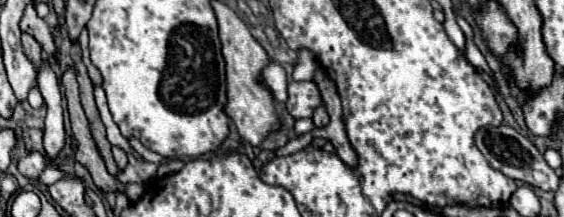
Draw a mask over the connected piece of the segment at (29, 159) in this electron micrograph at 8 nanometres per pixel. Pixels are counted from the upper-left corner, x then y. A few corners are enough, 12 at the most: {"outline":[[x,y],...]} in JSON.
{"outline":[[41,153],[19,159],[19,171],[29,179],[37,179],[45,169]]}

